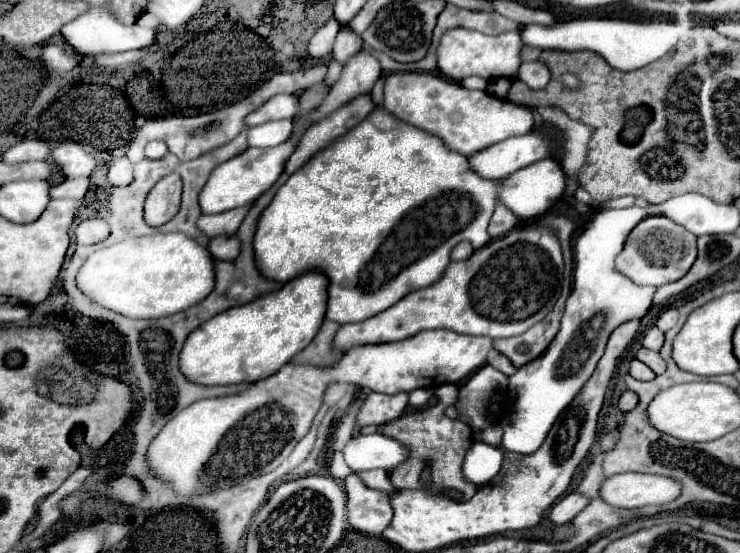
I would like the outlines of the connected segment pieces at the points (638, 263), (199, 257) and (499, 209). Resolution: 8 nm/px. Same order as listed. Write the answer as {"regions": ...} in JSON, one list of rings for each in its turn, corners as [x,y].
{"regions":[[[[646,217],[628,235],[622,253],[616,257],[616,269],[618,273],[630,277],[636,285],[660,287],[678,281],[678,277],[686,275],[694,261],[696,237],[690,231],[676,225],[668,217]]],[[[156,233],[98,249],[80,267],[76,285],[104,309],[130,319],[158,319],[200,303],[214,289],[214,267],[208,251],[184,233]]],[[[496,203],[496,211],[492,215],[492,225],[490,225],[490,237],[500,237],[508,231],[512,231],[516,225],[520,223],[520,219],[506,209],[506,205]]]]}

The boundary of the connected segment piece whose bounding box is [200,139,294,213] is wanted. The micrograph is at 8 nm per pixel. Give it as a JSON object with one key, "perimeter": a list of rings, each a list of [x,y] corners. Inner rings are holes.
{"perimeter":[[[290,139],[284,141],[282,145],[274,147],[274,149],[258,149],[258,147],[250,147],[246,149],[242,155],[224,161],[222,165],[218,165],[208,183],[204,185],[202,193],[200,193],[200,209],[210,211],[210,213],[224,213],[236,207],[244,207],[254,203],[262,193],[266,193],[282,175],[284,165],[288,161],[288,157],[292,155],[294,145],[290,145]]]}

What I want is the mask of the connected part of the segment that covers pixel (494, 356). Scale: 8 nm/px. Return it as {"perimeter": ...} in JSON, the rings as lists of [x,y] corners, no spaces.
{"perimeter":[[[490,349],[490,353],[488,353],[488,363],[492,365],[492,367],[496,367],[498,371],[502,371],[504,375],[512,375],[516,369],[514,369],[514,365],[504,357],[504,355],[500,355],[496,349]]]}

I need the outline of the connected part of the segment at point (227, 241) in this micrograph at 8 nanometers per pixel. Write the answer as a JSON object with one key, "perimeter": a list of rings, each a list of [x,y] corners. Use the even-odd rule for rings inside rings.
{"perimeter":[[[220,235],[210,239],[208,251],[214,259],[222,259],[222,261],[230,261],[236,259],[240,253],[240,241],[236,239],[236,235]]]}

